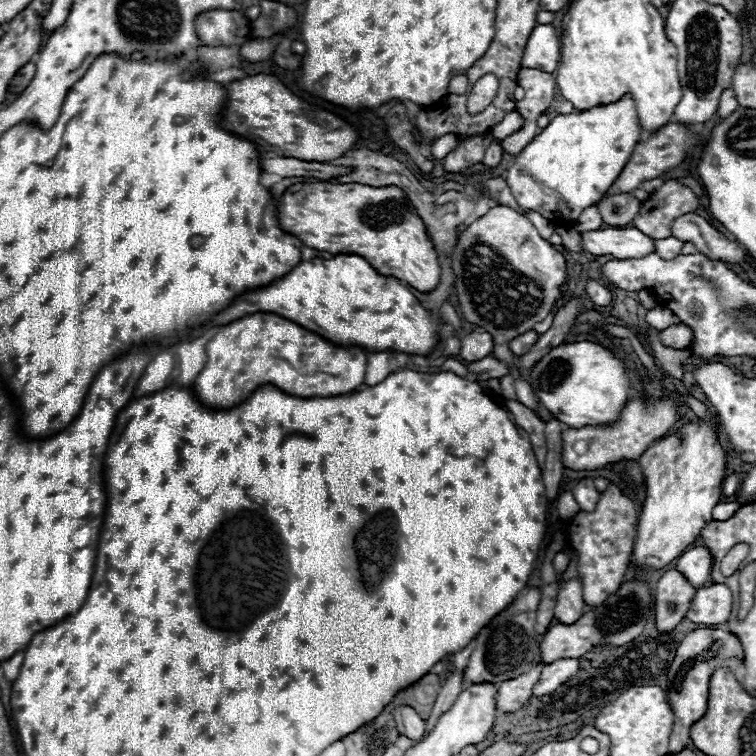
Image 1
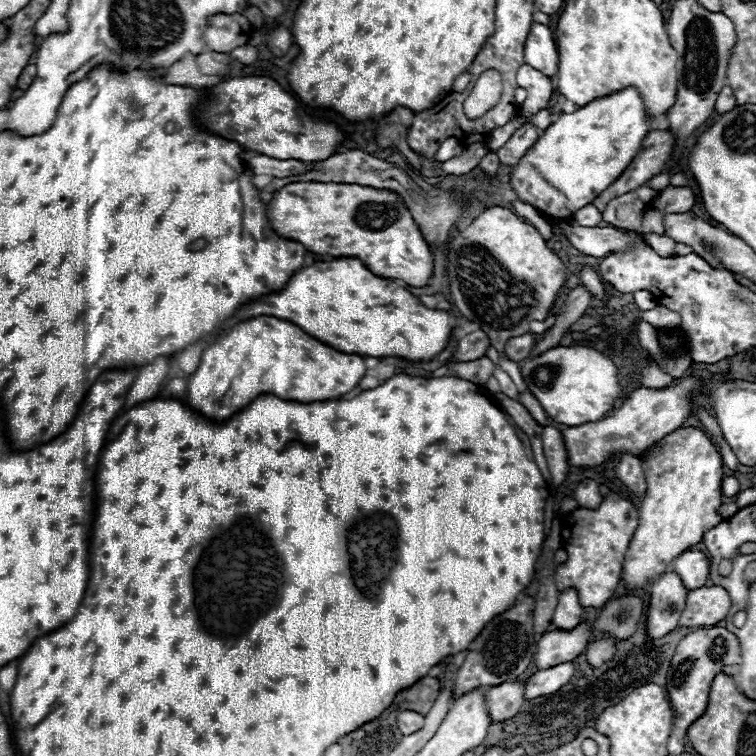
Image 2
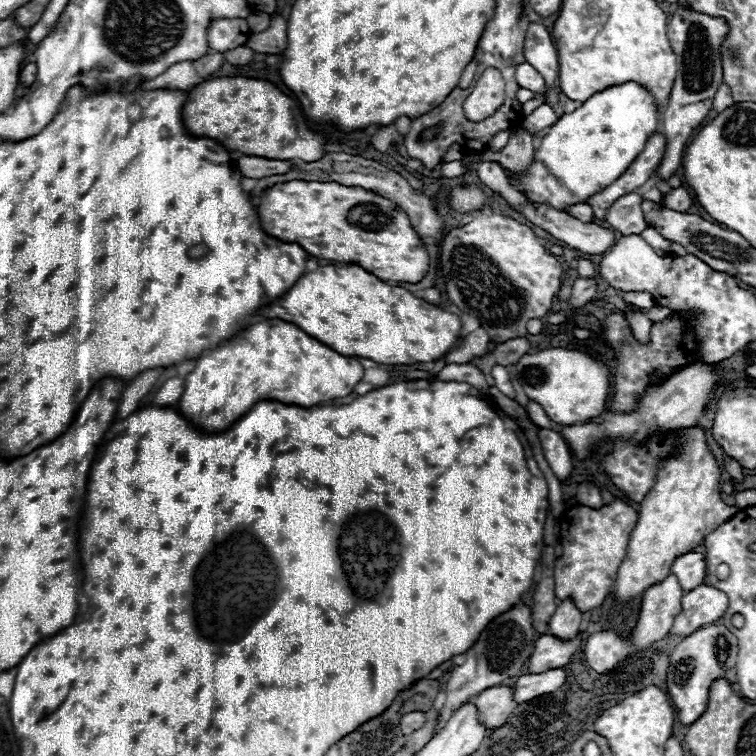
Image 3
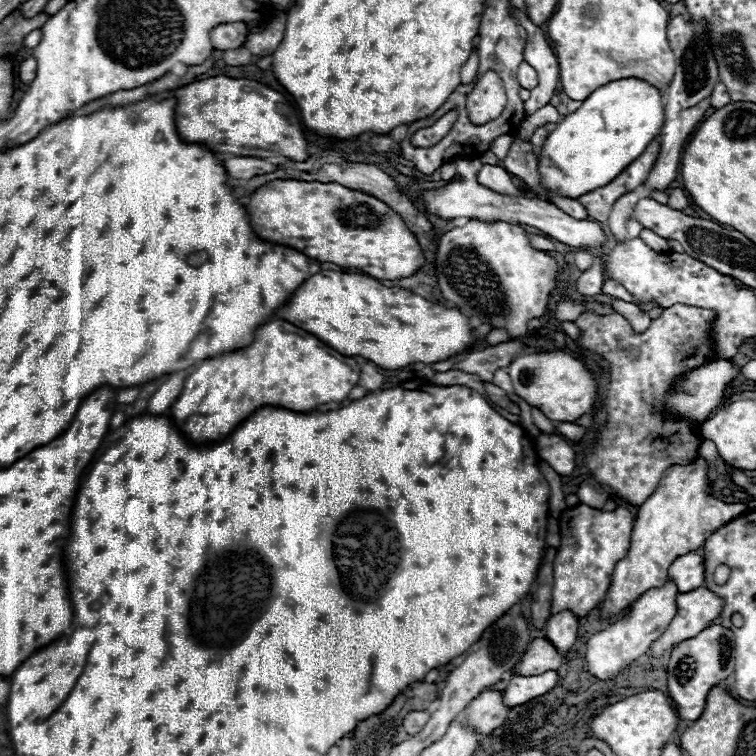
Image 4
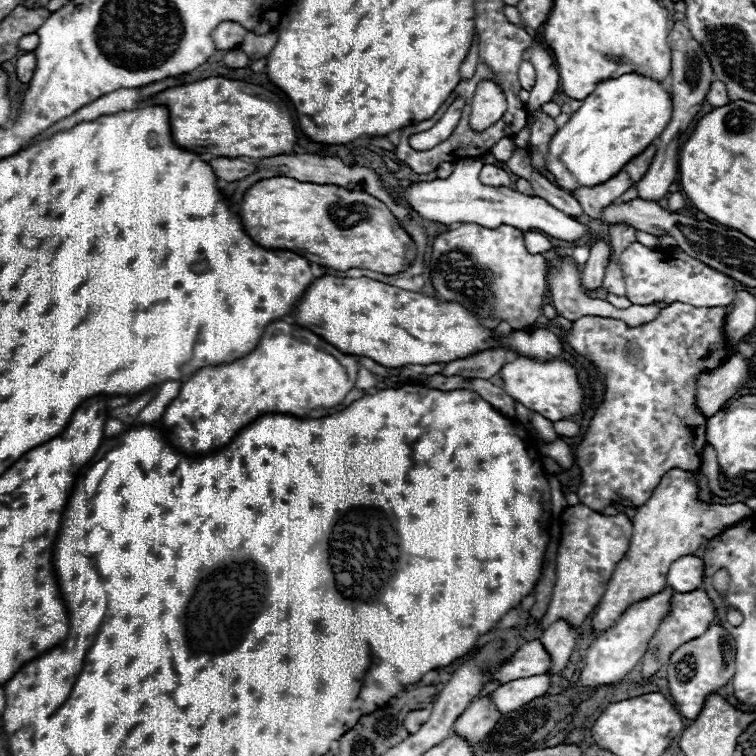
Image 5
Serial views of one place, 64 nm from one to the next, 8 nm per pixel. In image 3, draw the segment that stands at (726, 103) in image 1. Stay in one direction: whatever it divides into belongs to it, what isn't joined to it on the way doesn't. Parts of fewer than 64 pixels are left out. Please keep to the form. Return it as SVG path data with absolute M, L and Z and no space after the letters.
M720 84L718 92L716 92L714 98L712 98L712 108L714 108L716 112L722 112L722 110L726 110L726 108L732 106L732 104L734 104L734 100L732 100L730 88L728 88L726 84Z

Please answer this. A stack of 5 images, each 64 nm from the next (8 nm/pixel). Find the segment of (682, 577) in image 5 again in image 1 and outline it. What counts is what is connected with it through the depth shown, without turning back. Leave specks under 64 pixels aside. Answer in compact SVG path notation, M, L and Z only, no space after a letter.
M690 548L682 556L676 558L676 570L694 586L702 588L710 580L710 568L712 568L712 556L708 548Z

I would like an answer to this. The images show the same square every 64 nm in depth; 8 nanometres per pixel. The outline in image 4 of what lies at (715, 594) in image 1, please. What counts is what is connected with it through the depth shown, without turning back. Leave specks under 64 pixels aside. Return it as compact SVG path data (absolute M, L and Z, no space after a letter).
M700 586L692 592L678 594L676 606L678 606L676 616L672 618L664 634L658 640L654 640L654 644L650 646L652 658L668 656L676 644L708 628L710 622L720 616L722 598L714 596L708 588Z

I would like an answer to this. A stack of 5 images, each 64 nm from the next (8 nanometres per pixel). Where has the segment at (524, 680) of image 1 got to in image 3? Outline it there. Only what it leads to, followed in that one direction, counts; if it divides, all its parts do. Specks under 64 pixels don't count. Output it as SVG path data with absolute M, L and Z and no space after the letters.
M492 686L474 698L474 706L476 706L480 722L490 730L490 728L498 728L506 724L510 712L518 704L512 700L512 688Z

